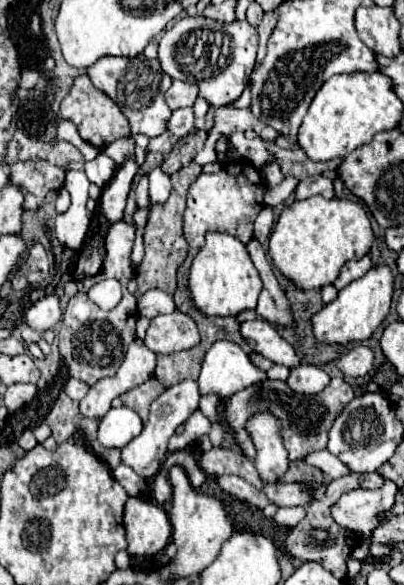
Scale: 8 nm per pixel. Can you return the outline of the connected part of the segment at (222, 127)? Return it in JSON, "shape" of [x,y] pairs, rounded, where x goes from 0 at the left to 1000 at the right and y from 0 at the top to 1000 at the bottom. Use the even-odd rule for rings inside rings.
{"shape":[[[545,181],[530,188],[530,209],[515,226],[515,239],[500,260],[490,260],[480,270],[485,280],[515,280],[530,270],[520,270],[520,260],[530,256],[535,243],[554,232],[569,232],[574,226],[609,226],[609,222],[634,222],[644,236],[663,236],[663,243],[678,243],[688,226],[678,219],[663,219],[658,212],[644,212],[614,188],[584,188],[569,181]]]}

